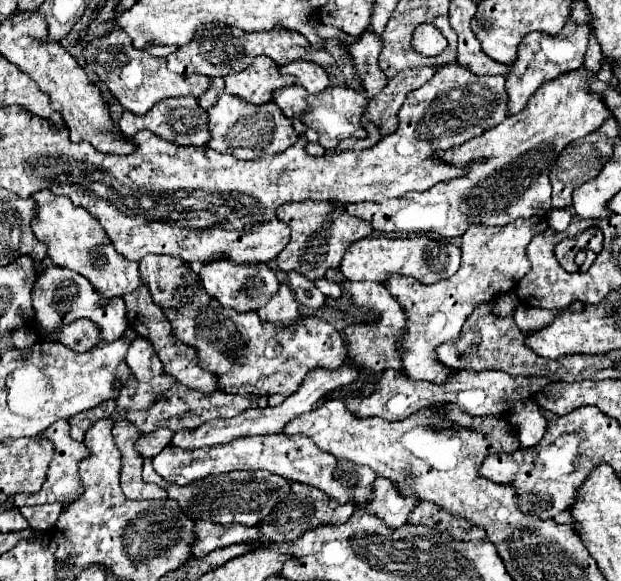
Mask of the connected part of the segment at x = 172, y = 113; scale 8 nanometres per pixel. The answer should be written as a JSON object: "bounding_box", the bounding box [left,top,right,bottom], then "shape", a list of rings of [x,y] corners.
{"bounding_box":[118,97,210,147],"shape":[[[176,97],[176,99],[164,99],[156,103],[146,115],[134,115],[126,111],[122,119],[118,121],[120,131],[126,137],[134,137],[138,131],[152,131],[158,137],[172,141],[176,145],[194,145],[194,147],[206,147],[210,141],[210,127],[208,127],[208,113],[194,101],[194,97]]]}

